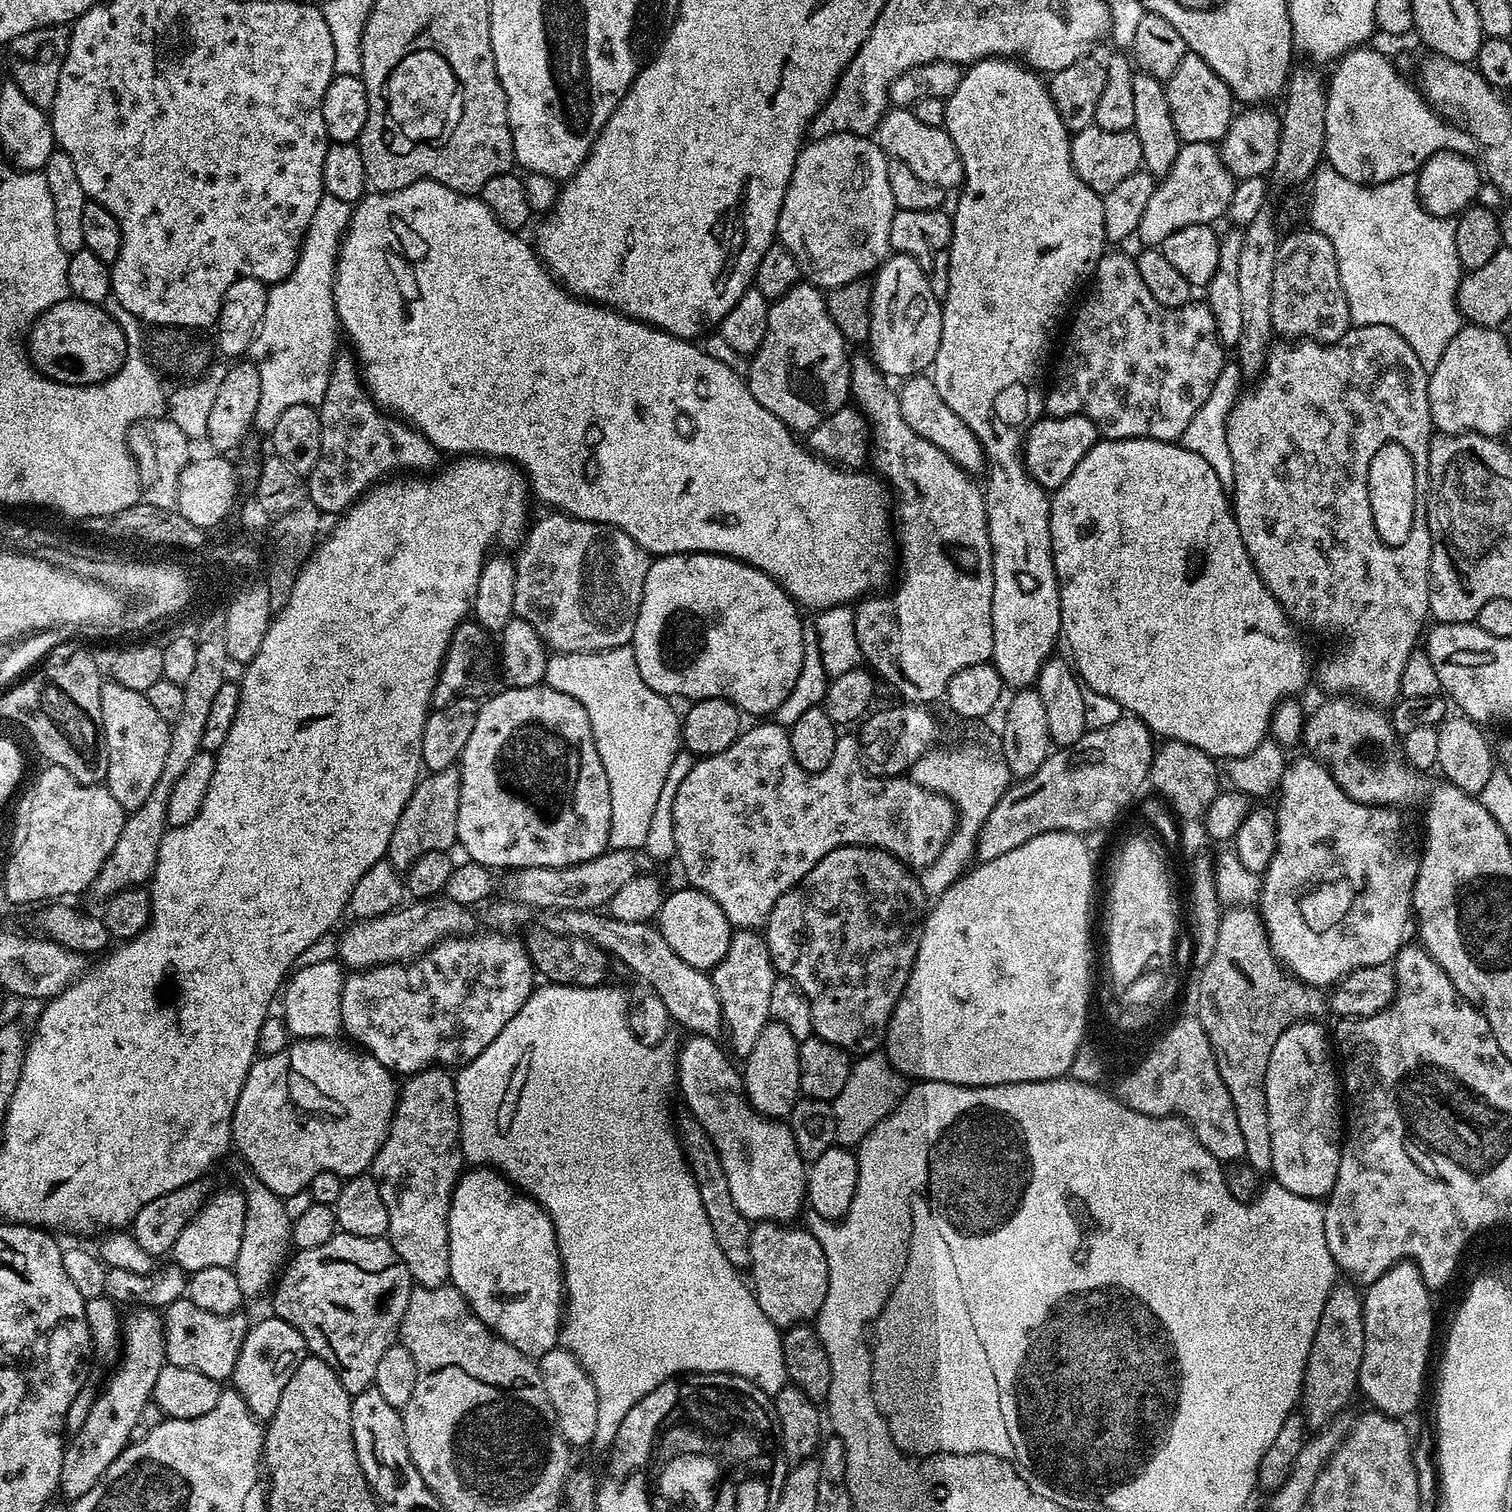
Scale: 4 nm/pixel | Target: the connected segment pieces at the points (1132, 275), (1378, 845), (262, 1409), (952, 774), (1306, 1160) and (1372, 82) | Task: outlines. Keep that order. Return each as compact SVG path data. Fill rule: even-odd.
M1105 251L1104 257L1098 262L1096 272L1090 281L1088 293L1084 296L1084 301L1080 304L1080 309L1076 312L1076 317L1072 320L1072 329L1068 332L1068 341L1064 344L1064 349L1060 352L1060 365L1056 368L1056 385L1047 389L1044 397L1044 412L1050 416L1085 416L1096 423L1097 433L1106 440L1166 440L1169 442L1179 441L1180 435L1190 426L1190 418L1202 410L1202 402L1210 398L1210 390L1214 390L1214 382L1218 379L1218 374L1222 374L1226 363L1226 349L1218 338L1218 330L1214 322L1214 314L1208 309L1207 303L1193 302L1181 308L1167 308L1146 290L1146 282L1138 274L1138 266L1131 255L1124 252Z
M1304 754L1301 760L1292 760L1287 765L1278 789L1279 798L1280 805L1275 805L1274 808L1276 814L1276 849L1274 850L1274 858L1270 858L1268 869L1262 873L1262 887L1258 897L1258 908L1263 915L1264 925L1268 931L1268 941L1277 960L1289 969L1297 980L1303 984L1315 984L1321 990L1335 986L1339 980L1344 979L1359 968L1395 961L1397 954L1400 953L1401 948L1409 939L1408 920L1410 924L1414 916L1412 895L1416 889L1416 879L1421 862L1418 852L1415 852L1408 845L1408 840L1404 837L1404 820L1396 813L1399 811L1392 806L1360 804L1354 798L1350 798L1340 789L1338 782L1334 782L1334 778L1327 767L1308 754Z
M275 1314L269 1315L269 1320L260 1320L257 1324L255 1321L249 1327L232 1371L231 1387L244 1399L257 1420L267 1422L278 1410L278 1402L282 1399L282 1390L286 1390L286 1382L290 1382L290 1374L294 1374L309 1355L302 1334Z
M960 744L957 748L933 746L926 755L910 769L911 779L918 781L924 788L942 794L956 807L956 829L946 842L942 854L934 858L929 868L923 869L920 884L924 887L925 897L941 896L951 884L963 876L973 863L980 831L990 818L990 812L1004 792L1010 787L1008 763L999 751L987 748L984 744Z
M1315 1019L1300 1020L1297 1024L1292 1024L1288 1027L1280 1035L1278 1042L1274 1042L1274 1054L1270 1054L1270 1066L1266 1066L1266 1110L1270 1114L1270 1146L1274 1146L1274 1162L1272 1163L1271 1175L1274 1177L1275 1183L1281 1184L1286 1190L1290 1190L1290 1194L1298 1194L1308 1200L1315 1201L1327 1197L1338 1178L1342 1129L1346 1124L1346 1116L1342 1111L1342 1084L1338 1079L1337 1065L1336 1068L1332 1065L1332 1052L1334 1056L1334 1048L1330 1043L1329 1029L1327 1032L1320 1025L1320 1022L1317 1022Z
M1369 46L1353 48L1341 56L1336 68L1330 72L1327 81L1328 101L1326 102L1326 138L1324 139L1324 156L1327 163L1342 178L1350 178L1359 184L1385 184L1399 176L1416 174L1425 160L1440 149L1465 157L1475 157L1481 151L1478 141L1464 131L1463 127L1449 122L1435 111L1415 87L1412 88L1396 73L1396 68L1389 57L1375 51Z

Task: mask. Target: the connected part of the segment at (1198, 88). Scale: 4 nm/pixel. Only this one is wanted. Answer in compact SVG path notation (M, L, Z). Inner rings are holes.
M1188 51L1184 55L1182 62L1178 62L1178 70L1174 70L1174 74L1166 81L1166 87L1170 102L1170 118L1174 118L1174 130L1178 130L1184 144L1223 141L1234 115L1234 97L1226 82L1222 82L1222 78L1218 78L1218 74L1214 74L1214 70L1210 70L1210 66L1206 66L1206 62L1198 58L1198 54Z

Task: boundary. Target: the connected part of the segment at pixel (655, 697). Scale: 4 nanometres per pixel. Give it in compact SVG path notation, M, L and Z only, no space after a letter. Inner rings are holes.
M631 647L611 648L605 652L557 652L549 655L546 662L543 683L562 694L570 694L574 702L586 710L590 718L590 730L598 746L598 758L606 770L606 782L610 782L610 838L609 849L630 850L635 852L644 848L646 834L650 834L650 821L658 806L658 797L662 795L662 786L666 786L666 774L674 758L682 751L680 725L681 713L672 709L673 701L660 696L638 674L638 662Z

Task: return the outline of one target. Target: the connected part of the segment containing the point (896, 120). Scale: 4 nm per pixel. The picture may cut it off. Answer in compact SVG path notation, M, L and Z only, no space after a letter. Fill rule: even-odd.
M889 107L880 119L874 139L884 153L891 154L895 159L906 162L922 182L930 182L945 190L959 189L964 183L964 171L958 150L943 128L931 128L918 122L916 115L906 108Z

